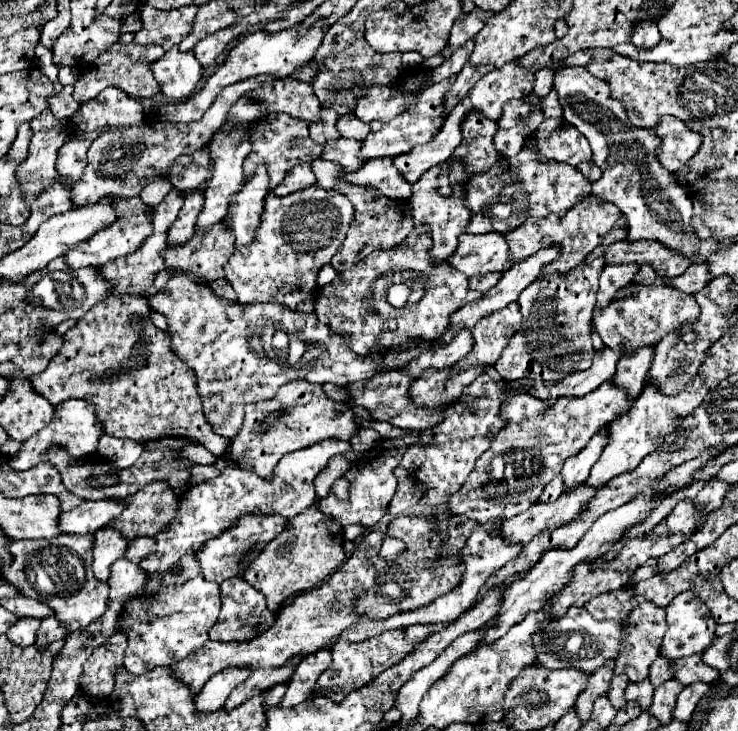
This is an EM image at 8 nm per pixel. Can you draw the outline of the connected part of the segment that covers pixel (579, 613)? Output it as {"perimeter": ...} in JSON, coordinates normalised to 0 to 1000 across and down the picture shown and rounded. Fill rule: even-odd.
{"perimeter":[[[772,830],[772,836],[759,844],[759,847],[748,847],[740,858],[740,863],[724,869],[724,885],[729,888],[729,902],[726,907],[743,915],[786,915],[786,918],[808,918],[816,910],[821,910],[824,904],[837,902],[840,896],[840,880],[846,874],[846,852],[843,850],[808,850],[791,830]]]}

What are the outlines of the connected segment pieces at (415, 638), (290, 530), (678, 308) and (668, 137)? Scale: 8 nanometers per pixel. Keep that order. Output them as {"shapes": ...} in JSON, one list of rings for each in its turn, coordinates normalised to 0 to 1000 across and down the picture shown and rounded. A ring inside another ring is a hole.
{"shapes":[[[[575,852],[575,855],[556,855],[556,858],[542,858],[542,860],[531,860],[531,863],[520,863],[515,869],[499,871],[491,880],[477,880],[477,877],[458,877],[447,891],[450,891],[450,907],[444,912],[444,918],[439,918],[428,934],[425,948],[450,956],[453,962],[466,959],[466,953],[488,940],[493,940],[496,934],[501,934],[504,929],[509,929],[518,918],[523,918],[526,912],[542,907],[553,893],[558,893],[564,888],[566,880],[572,880],[580,869],[588,869],[593,863],[599,863],[604,858],[604,852]]],[[[431,691],[409,699],[404,710],[393,710],[388,718],[388,726],[382,726],[371,740],[366,740],[358,754],[339,770],[328,792],[339,798],[344,806],[355,808],[366,836],[377,836],[385,822],[404,808],[417,808],[444,792],[469,765],[463,751],[466,735],[463,721],[453,715],[450,710],[442,710],[431,699]]],[[[859,390],[840,409],[835,401],[829,415],[802,434],[802,450],[832,480],[840,480],[840,475],[846,475],[843,483],[856,486],[867,475],[892,472],[894,464],[902,461],[905,456],[916,456],[927,469],[940,469],[943,466],[940,450],[924,447],[924,445],[943,442],[946,431],[949,431],[949,420],[946,420],[940,404],[930,404],[913,393],[897,393],[897,390],[894,393],[875,393],[875,390],[862,393]]],[[[902,160],[886,179],[897,190],[897,207],[892,209],[892,218],[911,237],[921,234],[943,212],[951,196],[949,185],[935,179],[919,163]]]]}

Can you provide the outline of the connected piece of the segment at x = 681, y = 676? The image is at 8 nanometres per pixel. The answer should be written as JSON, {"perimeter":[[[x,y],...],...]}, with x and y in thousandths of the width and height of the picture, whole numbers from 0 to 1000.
{"perimeter":[[[943,893],[943,896],[935,896],[930,902],[916,902],[911,904],[913,907],[913,918],[916,918],[916,929],[924,934],[924,937],[935,937],[935,934],[943,934],[943,932],[954,932],[954,934],[967,934],[976,929],[976,921],[970,915],[965,915],[962,910],[957,910],[951,904],[951,896]]]}

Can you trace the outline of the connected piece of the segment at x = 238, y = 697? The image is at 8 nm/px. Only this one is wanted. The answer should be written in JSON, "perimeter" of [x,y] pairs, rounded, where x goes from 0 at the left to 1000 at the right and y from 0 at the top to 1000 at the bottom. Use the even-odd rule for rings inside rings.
{"perimeter":[[[398,902],[398,907],[393,907],[393,910],[388,910],[388,912],[369,912],[369,915],[341,918],[339,926],[336,926],[331,934],[325,934],[325,937],[312,948],[312,953],[309,953],[306,962],[304,962],[304,970],[306,970],[306,973],[314,973],[314,970],[320,970],[322,964],[328,964],[331,959],[341,956],[344,951],[350,951],[350,948],[366,943],[369,937],[388,934],[388,932],[396,926],[393,918],[398,918],[398,912],[404,910],[404,904],[407,904],[407,902]]]}

